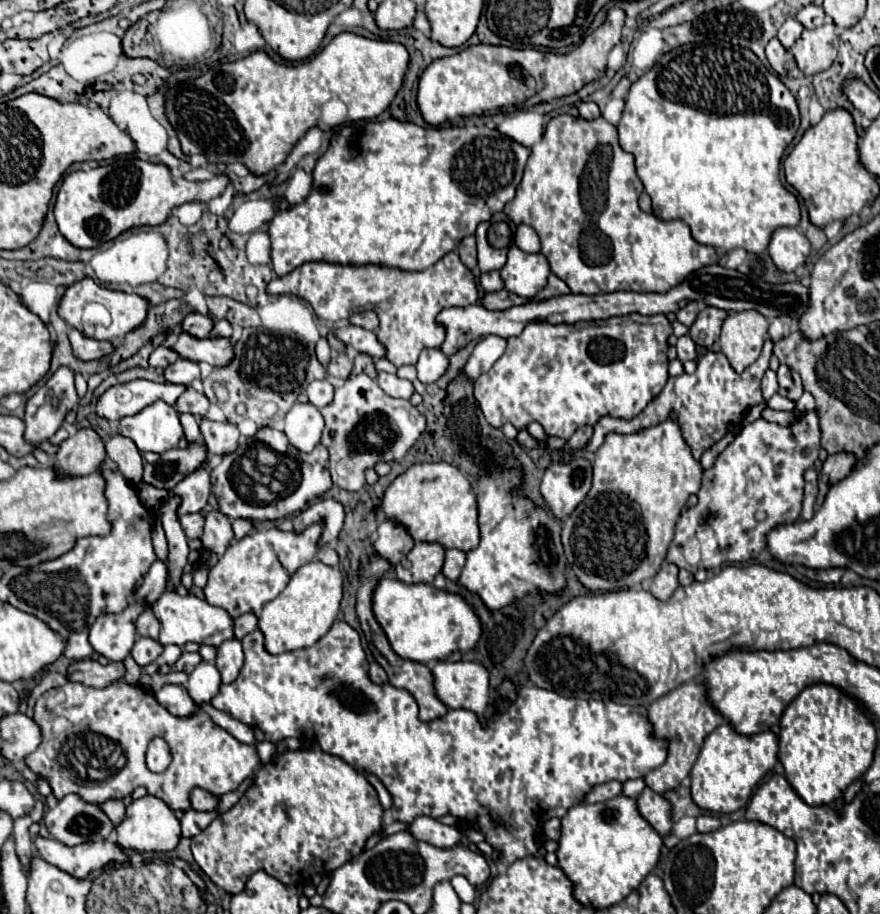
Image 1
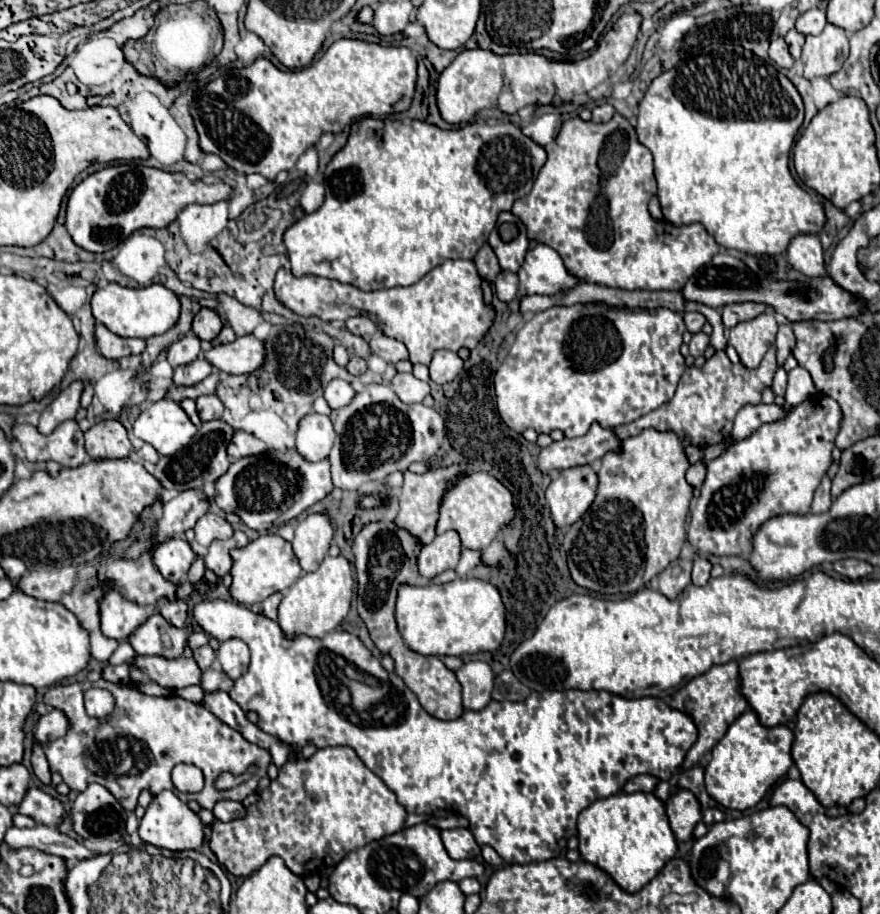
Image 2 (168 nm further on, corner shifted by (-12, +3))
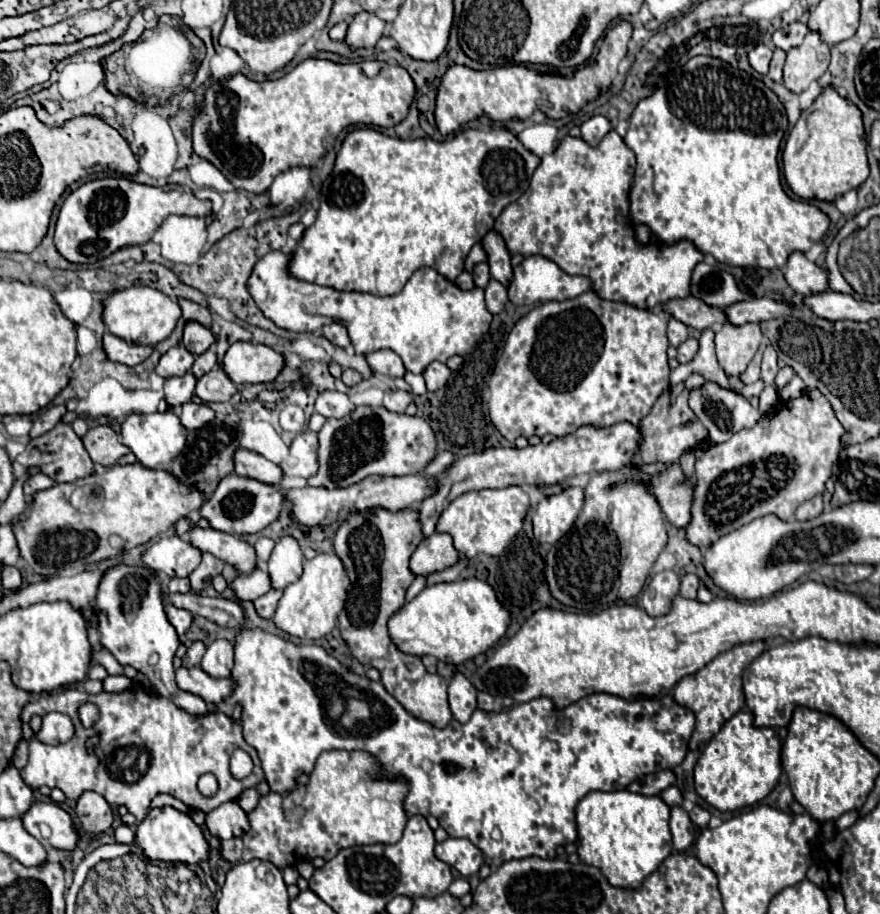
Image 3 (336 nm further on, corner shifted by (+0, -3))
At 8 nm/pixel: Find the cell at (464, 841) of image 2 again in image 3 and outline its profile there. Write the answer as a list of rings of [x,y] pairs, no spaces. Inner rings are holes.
[[[447,838],[435,846],[437,858],[459,870],[463,876],[473,876],[485,864],[483,852],[467,838]]]

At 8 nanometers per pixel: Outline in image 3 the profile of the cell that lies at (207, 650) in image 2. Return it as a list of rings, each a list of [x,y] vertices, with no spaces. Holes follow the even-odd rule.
[[[195,640],[189,648],[187,648],[187,654],[183,656],[183,666],[185,668],[193,668],[193,666],[199,666],[201,662],[201,656],[205,654],[205,644]]]

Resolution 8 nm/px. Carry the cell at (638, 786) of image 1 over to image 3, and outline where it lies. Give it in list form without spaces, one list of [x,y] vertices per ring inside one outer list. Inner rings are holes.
[[[669,786],[667,790],[663,790],[663,792],[661,792],[661,798],[663,798],[665,804],[669,804],[671,808],[673,808],[673,806],[679,806],[679,804],[683,802],[683,796],[681,796],[681,792],[679,792],[677,786]]]

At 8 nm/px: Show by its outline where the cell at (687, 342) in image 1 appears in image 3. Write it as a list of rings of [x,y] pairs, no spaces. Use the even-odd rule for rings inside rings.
[[[689,336],[689,338],[677,348],[677,360],[679,360],[679,364],[687,364],[687,362],[691,362],[693,356],[697,354],[697,350],[699,350],[699,342],[697,342],[697,338]]]

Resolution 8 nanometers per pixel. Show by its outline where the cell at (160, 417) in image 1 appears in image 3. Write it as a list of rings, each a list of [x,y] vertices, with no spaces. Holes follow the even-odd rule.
[[[171,410],[167,412],[155,412],[155,414],[131,414],[121,426],[121,438],[123,444],[137,456],[137,460],[147,468],[159,468],[171,464],[179,454],[181,448],[185,448],[187,442],[187,430],[181,424],[179,416]]]

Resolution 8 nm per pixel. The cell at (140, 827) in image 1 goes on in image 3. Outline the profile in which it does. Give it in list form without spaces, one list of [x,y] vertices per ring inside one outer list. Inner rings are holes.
[[[173,806],[155,808],[147,814],[147,818],[137,826],[137,844],[143,848],[145,856],[151,860],[201,864],[209,858],[209,844],[203,836],[203,830],[191,820],[189,814],[179,812]]]

